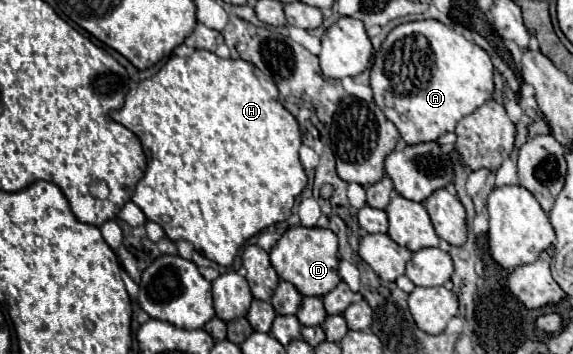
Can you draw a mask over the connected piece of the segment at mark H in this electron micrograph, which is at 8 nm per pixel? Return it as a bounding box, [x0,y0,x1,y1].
[109,51,307,267]

